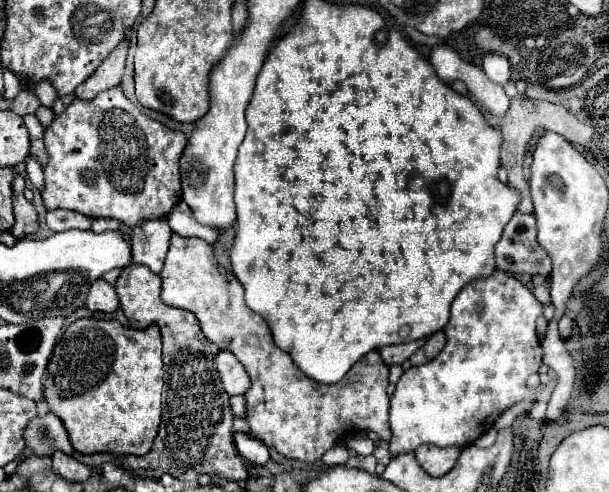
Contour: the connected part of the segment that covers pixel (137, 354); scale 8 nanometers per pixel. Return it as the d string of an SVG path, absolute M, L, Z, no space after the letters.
M99 318L73 322L49 360L45 400L49 410L63 420L77 452L145 456L157 436L163 404L159 326L135 330L117 320Z

